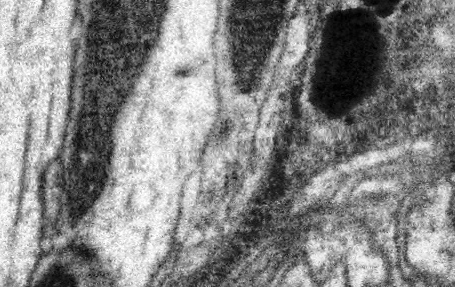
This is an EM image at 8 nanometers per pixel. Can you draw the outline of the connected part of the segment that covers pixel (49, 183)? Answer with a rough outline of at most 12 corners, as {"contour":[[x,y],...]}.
{"contour":[[59,158],[45,168],[41,182],[43,253],[60,214],[62,166]]}

